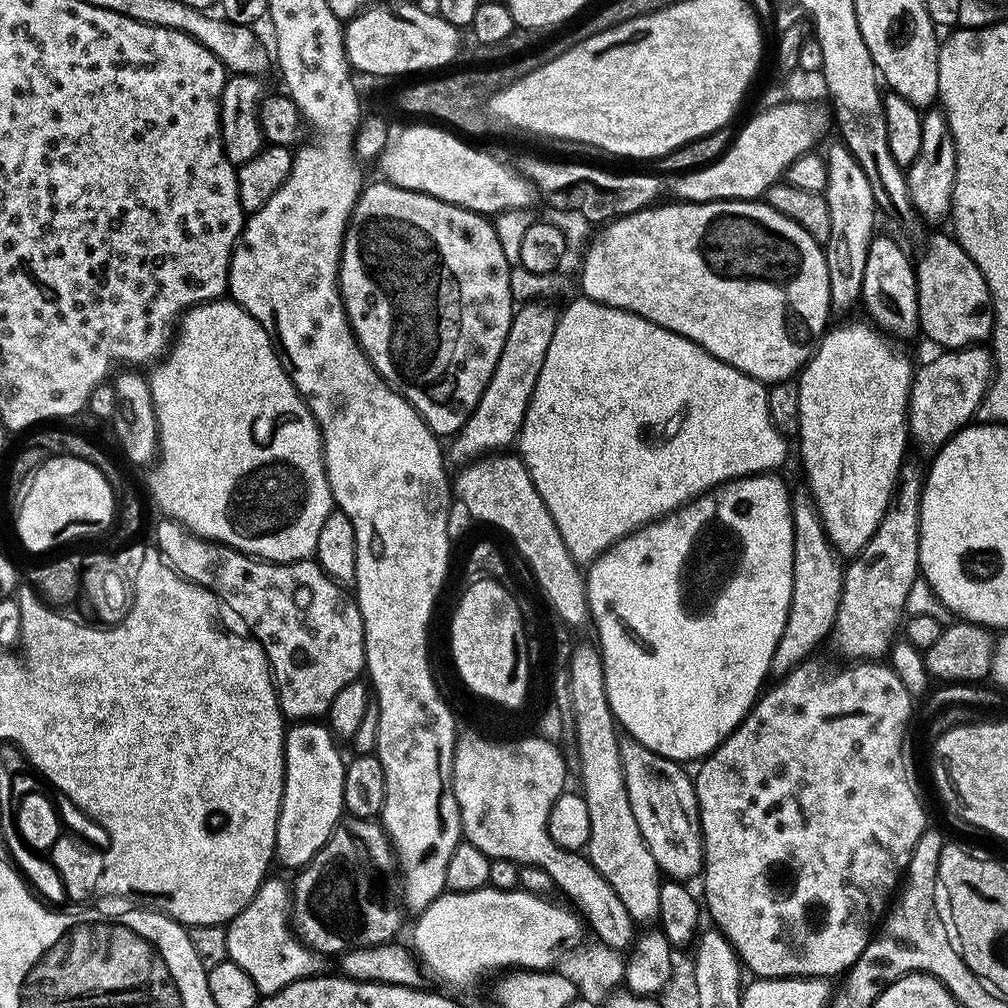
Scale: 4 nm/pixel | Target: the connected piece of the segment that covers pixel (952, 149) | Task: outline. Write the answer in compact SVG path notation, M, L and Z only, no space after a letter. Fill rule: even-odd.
M928 110L921 115L922 142L918 149L917 157L906 168L908 178L908 193L912 204L916 208L916 215L921 221L928 224L936 224L939 220L947 221L952 210L952 195L954 194L954 182L956 181L956 143L950 134L948 119L943 111Z

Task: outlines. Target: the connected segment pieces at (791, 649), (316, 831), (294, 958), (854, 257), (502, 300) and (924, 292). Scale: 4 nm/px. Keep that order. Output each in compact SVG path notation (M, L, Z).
M793 491L792 525L794 526L794 570L792 571L792 597L786 614L782 638L772 655L771 671L783 678L788 671L803 663L825 639L829 639L836 622L840 595L844 589L845 561L830 542L824 529L816 501L807 491Z
M316 720L295 723L285 733L283 802L274 856L291 870L298 870L312 860L343 817L346 762L335 743L331 729Z
M265 878L260 889L240 913L228 921L225 942L227 959L233 960L254 982L261 997L273 996L278 990L290 986L307 976L321 971L317 953L301 942L290 923L290 888L280 880Z
M835 142L824 152L827 184L823 197L830 212L830 236L823 245L826 268L830 279L831 302L835 309L846 308L860 300L865 278L866 257L874 235L878 201L873 194L872 181L861 164L843 143Z
M387 182L369 183L361 191L348 232L344 236L344 253L340 255L340 297L344 300L344 309L352 322L352 331L356 333L361 348L368 360L385 382L392 385L400 395L405 396L414 406L430 431L441 438L451 438L460 431L470 418L470 414L478 406L494 370L498 366L498 358L502 354L502 346L506 346L506 334L510 334L510 326L514 315L512 304L512 276L506 255L496 233L493 221L479 212L471 212L453 204L442 202L424 192L411 192Z
M936 232L925 242L924 253L914 264L920 332L944 350L980 346L993 335L996 326L992 295L982 270L978 270L964 247L945 232Z

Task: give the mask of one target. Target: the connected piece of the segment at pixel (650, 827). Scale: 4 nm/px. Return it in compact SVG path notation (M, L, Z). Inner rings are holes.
M629 736L620 740L618 758L631 813L661 873L678 882L699 877L703 871L704 848L695 783L691 775L688 776L679 761L666 759Z

